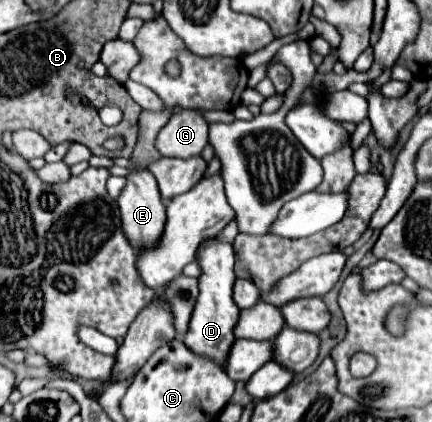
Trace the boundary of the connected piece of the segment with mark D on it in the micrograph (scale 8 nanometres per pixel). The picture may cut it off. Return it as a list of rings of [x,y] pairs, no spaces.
[[[220,237],[206,239],[196,253],[196,263],[200,265],[200,271],[202,271],[198,277],[200,295],[198,295],[198,301],[196,301],[196,307],[192,313],[190,329],[184,335],[184,343],[200,355],[214,357],[214,361],[220,367],[224,367],[228,349],[234,343],[232,329],[234,329],[234,325],[238,321],[238,313],[240,313],[238,305],[232,299],[232,285],[236,281],[236,275],[232,269],[234,267],[234,249],[232,249],[232,245],[226,245],[226,241],[222,241]]]

